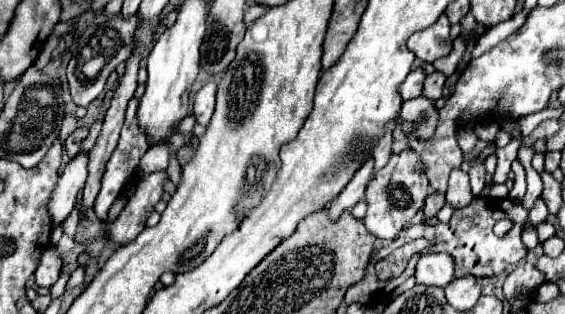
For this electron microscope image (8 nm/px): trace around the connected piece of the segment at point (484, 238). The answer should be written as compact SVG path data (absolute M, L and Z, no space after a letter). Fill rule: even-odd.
M475 197L467 207L453 211L451 219L447 223L435 223L435 225L419 225L419 237L433 237L437 239L437 245L433 251L449 253L455 261L455 277L475 275L475 277L495 277L505 271L507 265L519 263L527 249L521 243L523 223L527 219L527 211L509 199L493 199L493 197ZM499 219L511 219L513 229L507 237L497 237L493 233L493 225Z

